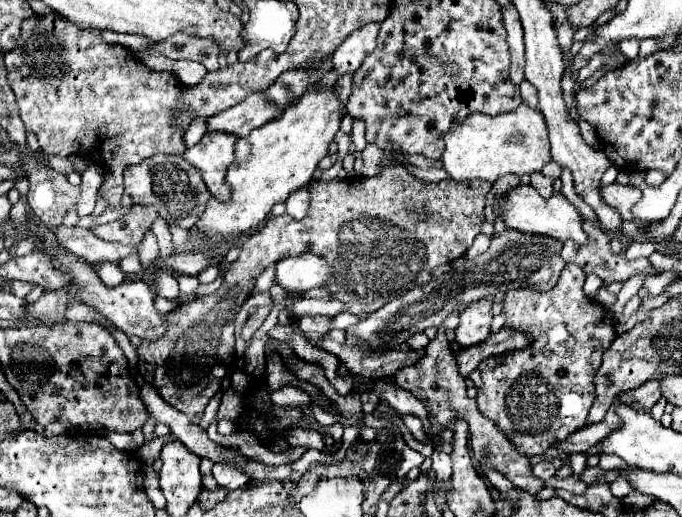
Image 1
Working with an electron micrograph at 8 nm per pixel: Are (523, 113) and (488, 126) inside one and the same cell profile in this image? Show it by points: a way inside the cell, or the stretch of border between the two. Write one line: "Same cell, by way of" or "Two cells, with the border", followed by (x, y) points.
Same cell, by way of (506, 122)

